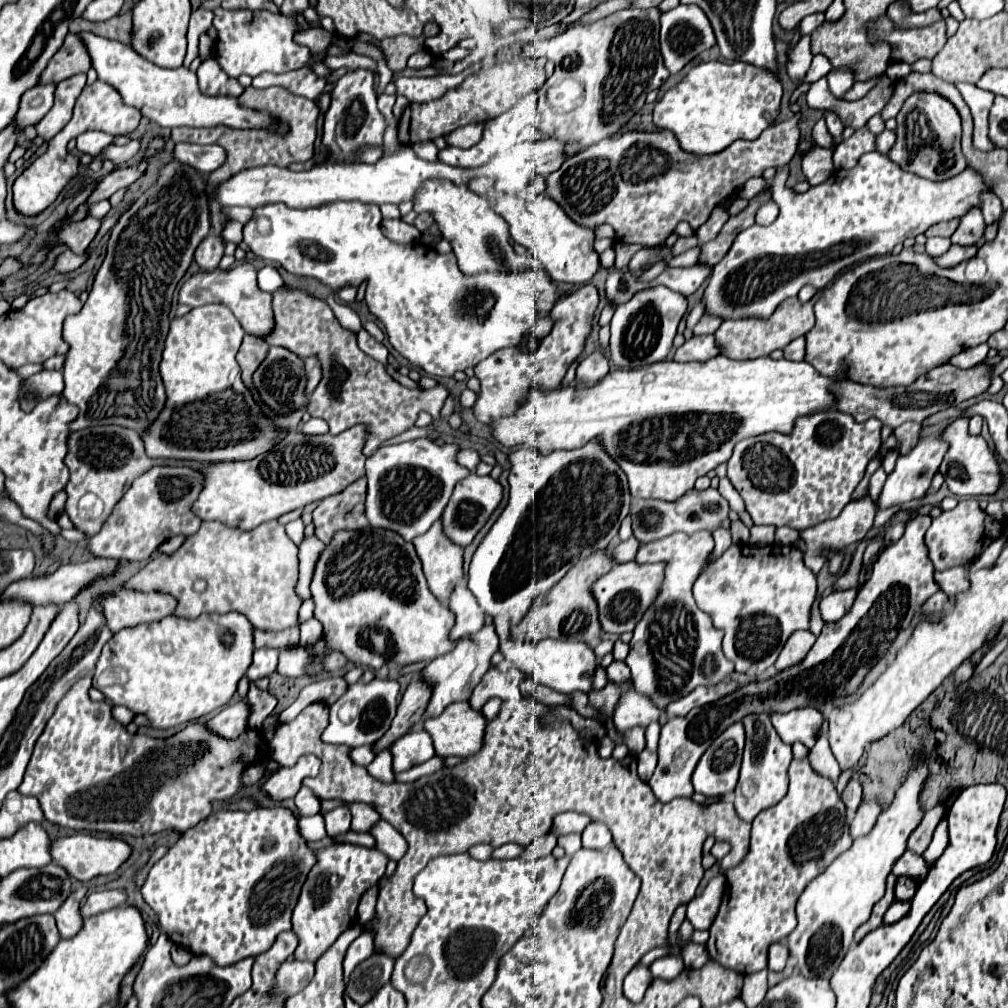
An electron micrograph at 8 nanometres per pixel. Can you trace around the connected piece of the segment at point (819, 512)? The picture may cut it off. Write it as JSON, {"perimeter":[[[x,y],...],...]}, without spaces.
{"perimeter":[[[840,410],[816,412],[796,420],[796,426],[790,434],[768,432],[740,440],[734,448],[732,458],[728,460],[728,478],[744,498],[746,510],[752,516],[754,524],[790,526],[802,532],[808,526],[836,518],[850,502],[852,492],[864,478],[866,464],[880,448],[880,428],[882,424],[876,418],[858,424],[850,414],[844,414]]]}

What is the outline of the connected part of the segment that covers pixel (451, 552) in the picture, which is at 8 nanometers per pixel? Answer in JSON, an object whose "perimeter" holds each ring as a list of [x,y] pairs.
{"perimeter":[[[440,520],[432,528],[414,540],[418,558],[422,560],[424,574],[430,586],[430,592],[448,606],[454,586],[464,578],[462,568],[462,548],[452,540],[444,538]]]}

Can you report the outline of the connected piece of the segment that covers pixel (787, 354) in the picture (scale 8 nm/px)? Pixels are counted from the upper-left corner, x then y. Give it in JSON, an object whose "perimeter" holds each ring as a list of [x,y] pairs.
{"perimeter":[[[804,336],[796,338],[792,344],[788,344],[784,348],[784,358],[788,358],[788,360],[804,360],[804,354],[806,354],[806,338]]]}

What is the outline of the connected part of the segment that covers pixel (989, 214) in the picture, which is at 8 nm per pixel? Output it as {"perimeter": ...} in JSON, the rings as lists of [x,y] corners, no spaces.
{"perimeter":[[[986,190],[984,194],[980,194],[980,200],[982,200],[982,214],[984,214],[984,220],[986,224],[992,224],[992,222],[998,222],[1000,216],[1002,216],[1002,206],[1000,206],[1000,198],[996,198],[996,194],[992,190]]]}

